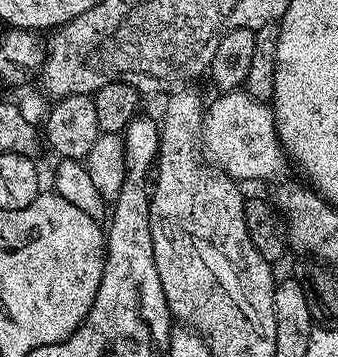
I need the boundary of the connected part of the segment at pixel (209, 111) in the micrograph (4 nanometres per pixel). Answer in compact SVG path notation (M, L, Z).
M237 89L217 94L217 99L212 104L207 104L202 115L202 155L213 168L219 169L231 179L270 179L279 176L286 164L286 152L280 145L276 135L276 121L269 104L254 101L247 90Z

